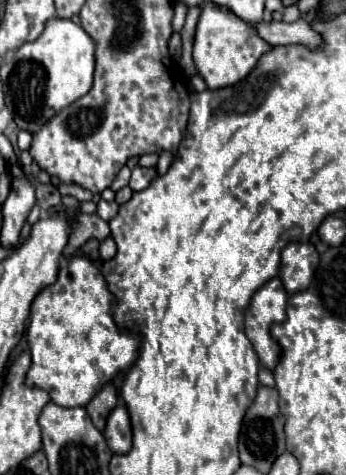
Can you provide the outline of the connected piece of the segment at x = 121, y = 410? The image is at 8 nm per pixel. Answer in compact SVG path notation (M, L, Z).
M125 405L115 407L107 419L105 437L113 453L127 453L131 449L131 421Z

